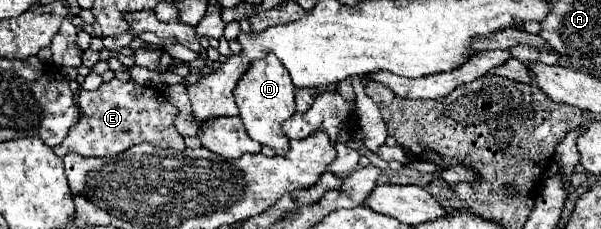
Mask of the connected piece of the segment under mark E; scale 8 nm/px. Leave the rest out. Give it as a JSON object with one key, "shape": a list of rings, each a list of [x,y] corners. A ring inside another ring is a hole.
{"shape":[[[113,78],[111,82],[101,84],[101,88],[95,92],[87,92],[81,88],[75,96],[75,104],[81,118],[75,128],[69,130],[67,138],[53,148],[61,158],[69,152],[87,156],[115,156],[145,140],[161,148],[175,148],[179,152],[185,148],[183,136],[173,126],[179,110],[167,100],[165,92],[159,86],[143,86],[133,80],[121,82]]]}

